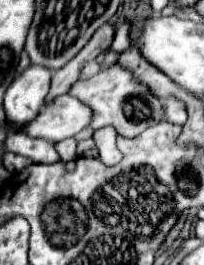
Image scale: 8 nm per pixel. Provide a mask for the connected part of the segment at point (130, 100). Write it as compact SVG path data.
M111 63L111 65L103 67L103 71L99 75L95 75L93 79L77 81L75 87L71 89L71 95L79 97L83 103L87 103L93 109L93 123L91 123L93 129L111 125L111 127L115 127L115 131L121 137L137 137L147 127L165 121L163 99L155 97L147 85L143 85L135 79L131 69L127 69L119 63Z

